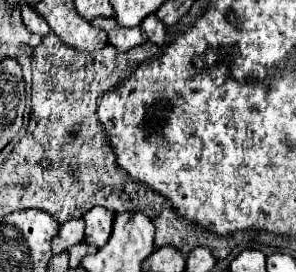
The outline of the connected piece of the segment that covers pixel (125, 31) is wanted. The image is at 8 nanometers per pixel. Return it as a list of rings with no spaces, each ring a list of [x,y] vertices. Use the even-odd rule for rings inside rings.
[[[93,19],[91,23],[95,27],[105,29],[109,43],[115,45],[119,51],[127,51],[145,41],[141,27],[119,27],[119,23],[115,23],[115,19]]]

